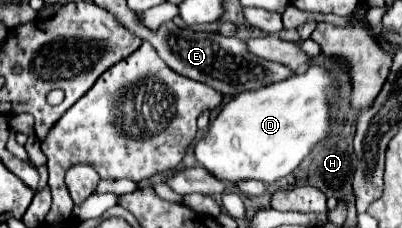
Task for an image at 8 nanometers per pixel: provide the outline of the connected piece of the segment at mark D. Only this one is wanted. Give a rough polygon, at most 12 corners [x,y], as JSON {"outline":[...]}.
{"outline":[[321,66],[221,108],[195,158],[273,184],[329,134]]}

